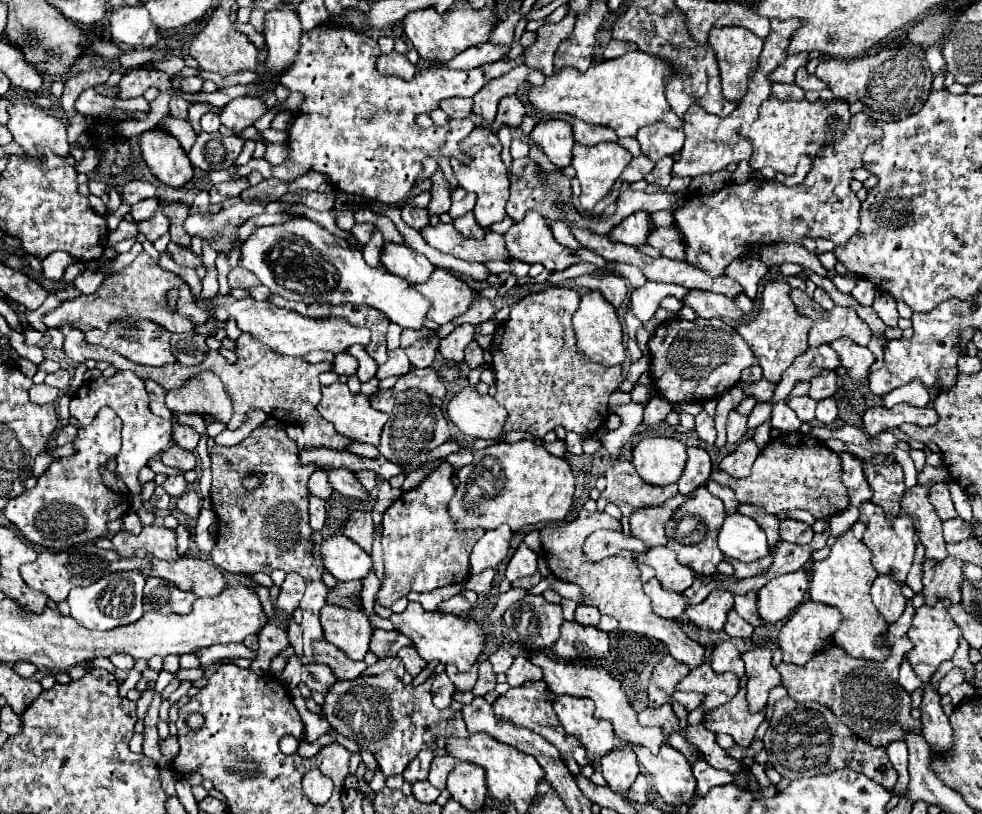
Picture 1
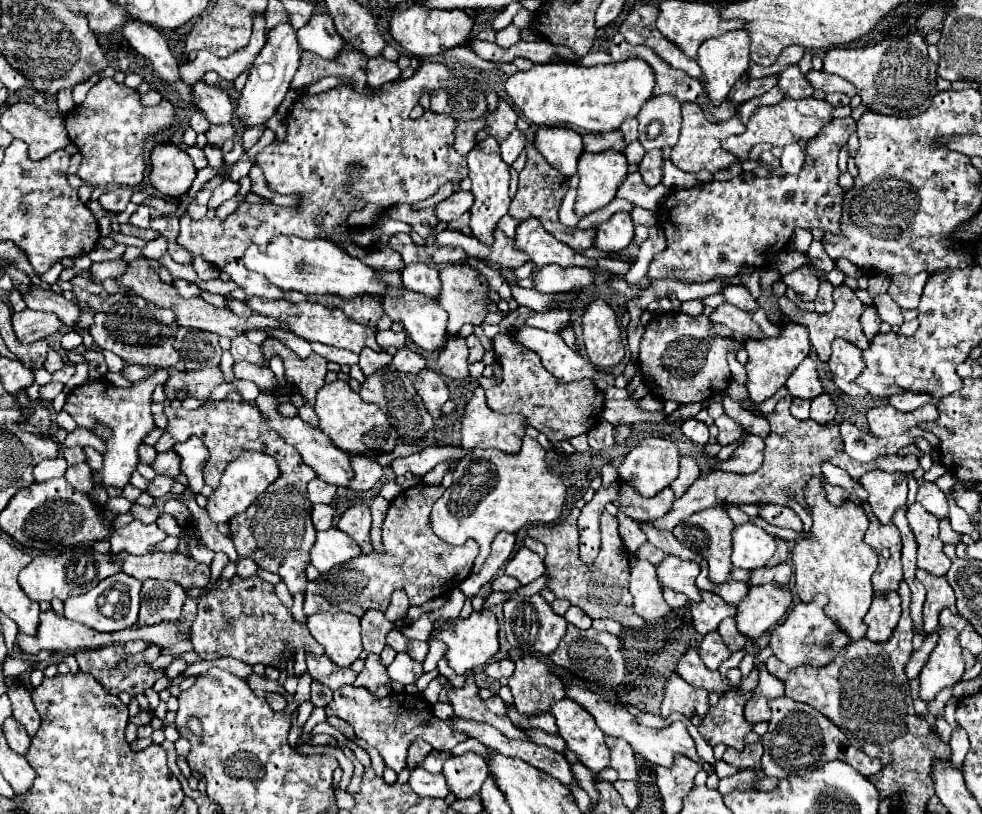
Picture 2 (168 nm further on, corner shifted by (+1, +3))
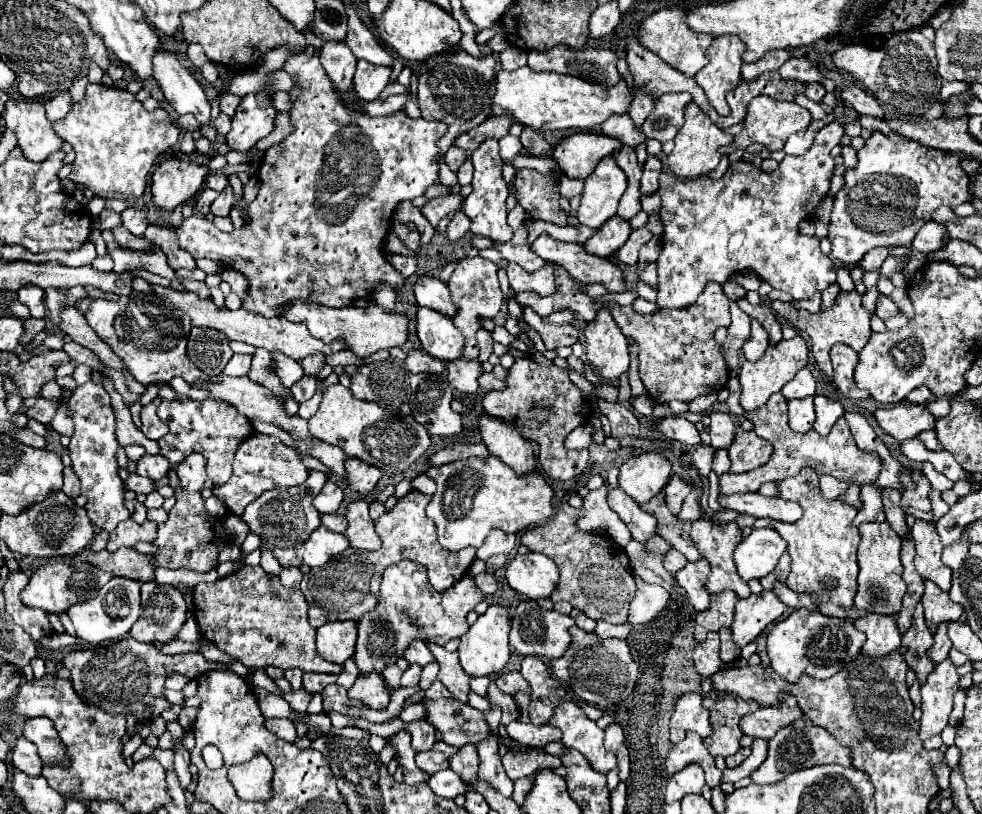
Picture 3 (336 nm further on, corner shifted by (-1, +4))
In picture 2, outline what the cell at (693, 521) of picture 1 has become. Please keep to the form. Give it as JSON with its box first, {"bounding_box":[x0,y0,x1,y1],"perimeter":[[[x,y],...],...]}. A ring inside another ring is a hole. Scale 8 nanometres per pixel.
{"bounding_box":[672,507,734,583],"perimeter":[[[716,507],[716,509],[704,509],[704,511],[690,515],[690,519],[686,523],[676,525],[672,533],[684,547],[692,549],[702,559],[706,559],[708,579],[712,583],[722,583],[722,581],[730,579],[730,569],[732,569],[732,563],[728,561],[730,549],[732,549],[732,529],[734,529],[734,523],[728,517],[728,513],[724,511],[724,507]]]}

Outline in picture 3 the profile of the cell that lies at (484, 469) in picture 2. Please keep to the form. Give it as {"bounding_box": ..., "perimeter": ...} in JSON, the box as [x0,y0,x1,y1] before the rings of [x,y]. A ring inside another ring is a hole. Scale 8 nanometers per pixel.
{"bounding_box":[426,456,554,552],"perimeter":[[[496,456],[458,460],[440,468],[430,468],[426,470],[426,476],[438,484],[438,490],[426,506],[426,516],[436,524],[438,540],[450,552],[458,552],[466,546],[480,548],[490,530],[500,528],[516,534],[526,528],[546,524],[554,514],[554,492],[544,476],[538,470],[518,476]]]}

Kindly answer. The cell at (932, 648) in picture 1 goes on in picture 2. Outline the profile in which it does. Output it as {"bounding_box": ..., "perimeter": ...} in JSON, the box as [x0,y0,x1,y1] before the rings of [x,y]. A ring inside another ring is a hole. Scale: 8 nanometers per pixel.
{"bounding_box":[920,629,964,703],"perimeter":[[[938,629],[938,633],[940,641],[928,659],[928,665],[920,673],[920,699],[926,703],[942,689],[962,681],[964,673],[962,647],[956,641],[956,633],[952,633],[952,629]]]}

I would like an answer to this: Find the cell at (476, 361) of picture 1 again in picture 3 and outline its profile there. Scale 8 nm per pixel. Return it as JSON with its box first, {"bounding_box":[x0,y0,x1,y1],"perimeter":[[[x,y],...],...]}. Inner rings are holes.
{"bounding_box":[476,330,494,362],"perimeter":[[[478,330],[478,332],[476,332],[476,342],[478,342],[478,348],[480,348],[478,360],[480,360],[480,362],[486,362],[488,356],[492,354],[492,344],[494,344],[490,332],[488,332],[488,330]]]}

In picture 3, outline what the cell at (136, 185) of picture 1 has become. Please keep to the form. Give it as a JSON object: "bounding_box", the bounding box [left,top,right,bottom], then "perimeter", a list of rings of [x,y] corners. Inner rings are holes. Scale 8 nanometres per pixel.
{"bounding_box":[100,210,120,230],"perimeter":[[[102,210],[100,212],[100,224],[102,224],[102,230],[116,228],[116,226],[120,226],[120,214],[114,210]]]}

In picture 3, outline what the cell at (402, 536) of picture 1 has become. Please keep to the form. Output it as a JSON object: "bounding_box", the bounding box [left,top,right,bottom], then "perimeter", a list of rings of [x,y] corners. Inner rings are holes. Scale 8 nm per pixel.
{"bounding_box":[302,490,476,628],"perimeter":[[[418,490],[408,492],[396,502],[392,510],[376,520],[376,534],[382,540],[380,550],[356,552],[354,548],[346,548],[346,552],[334,556],[334,560],[330,560],[326,566],[314,568],[302,578],[302,592],[310,606],[308,616],[314,628],[330,620],[360,620],[364,614],[376,610],[382,572],[388,566],[400,564],[402,560],[414,560],[422,564],[428,572],[428,582],[436,592],[444,592],[452,584],[462,580],[462,576],[468,572],[470,564],[476,558],[476,548],[468,546],[460,552],[450,552],[442,548],[434,532],[434,522],[424,514],[428,502],[430,494],[422,494]]]}

